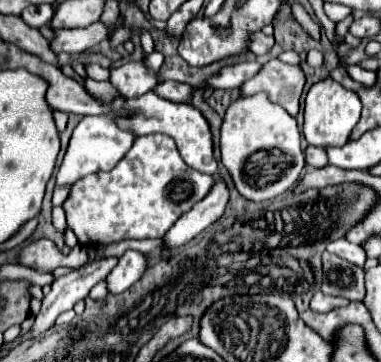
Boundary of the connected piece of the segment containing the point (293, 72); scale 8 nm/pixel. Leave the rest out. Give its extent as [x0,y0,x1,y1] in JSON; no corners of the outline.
[241,58,305,116]

